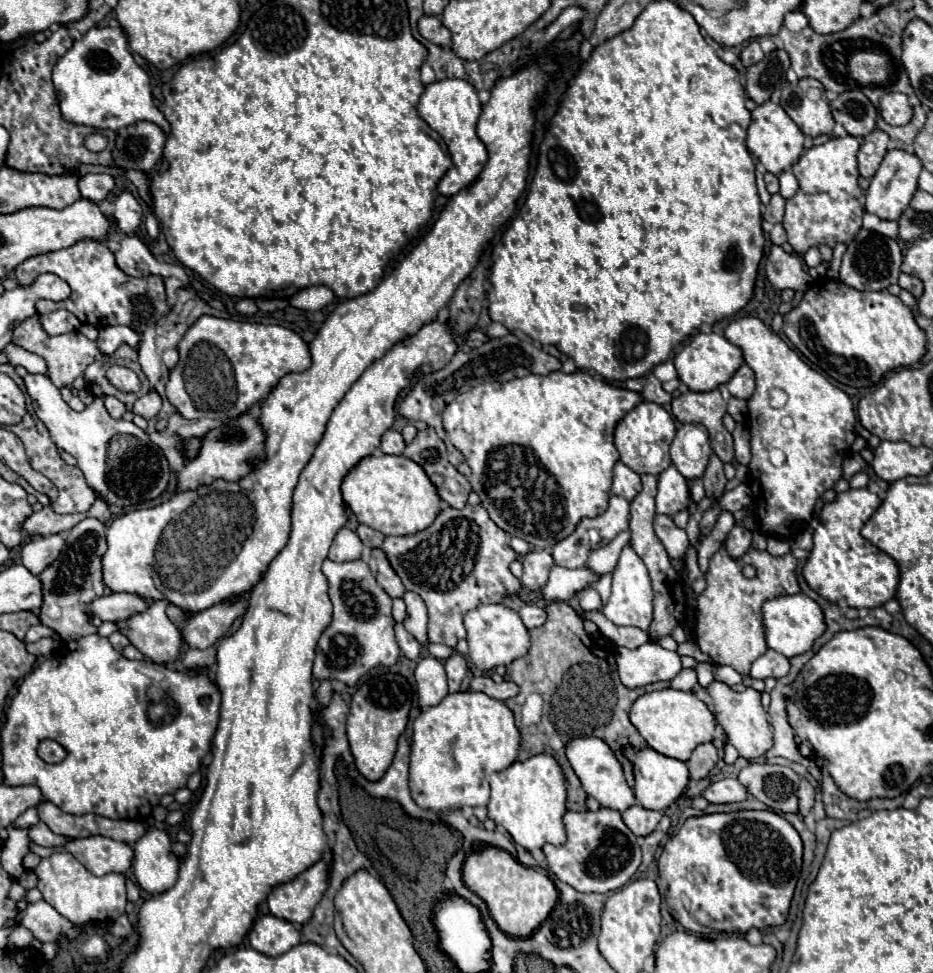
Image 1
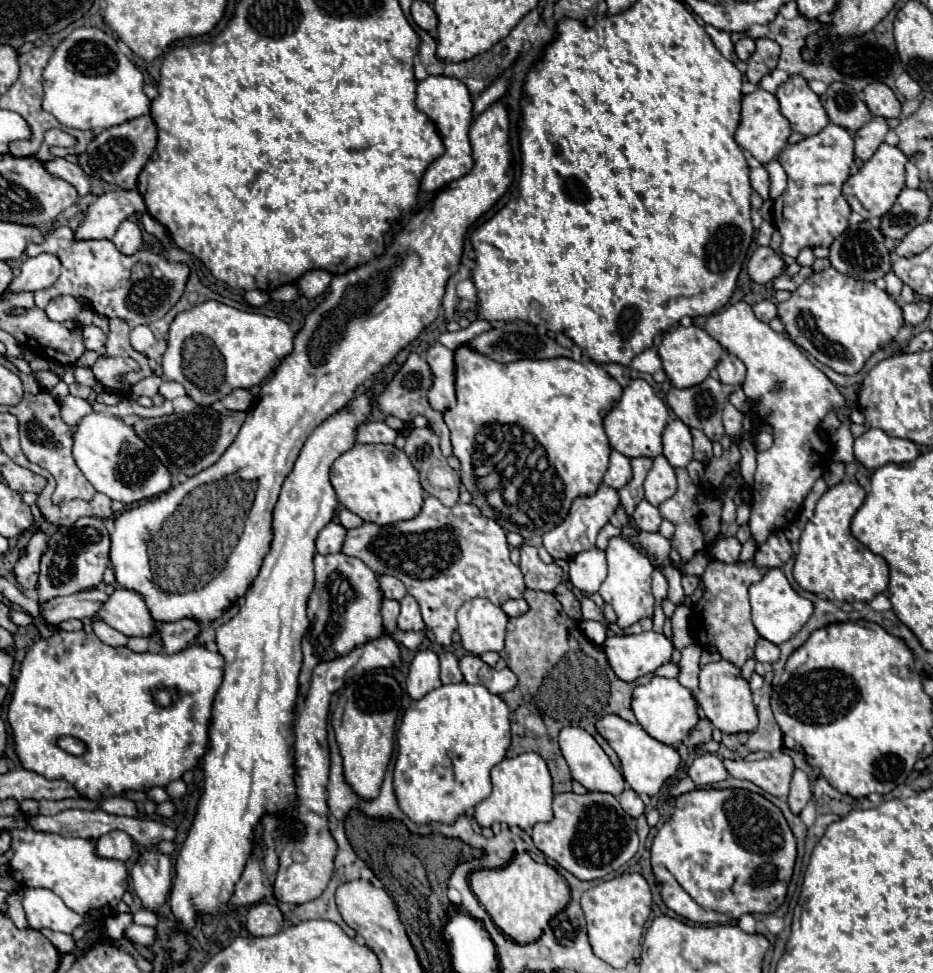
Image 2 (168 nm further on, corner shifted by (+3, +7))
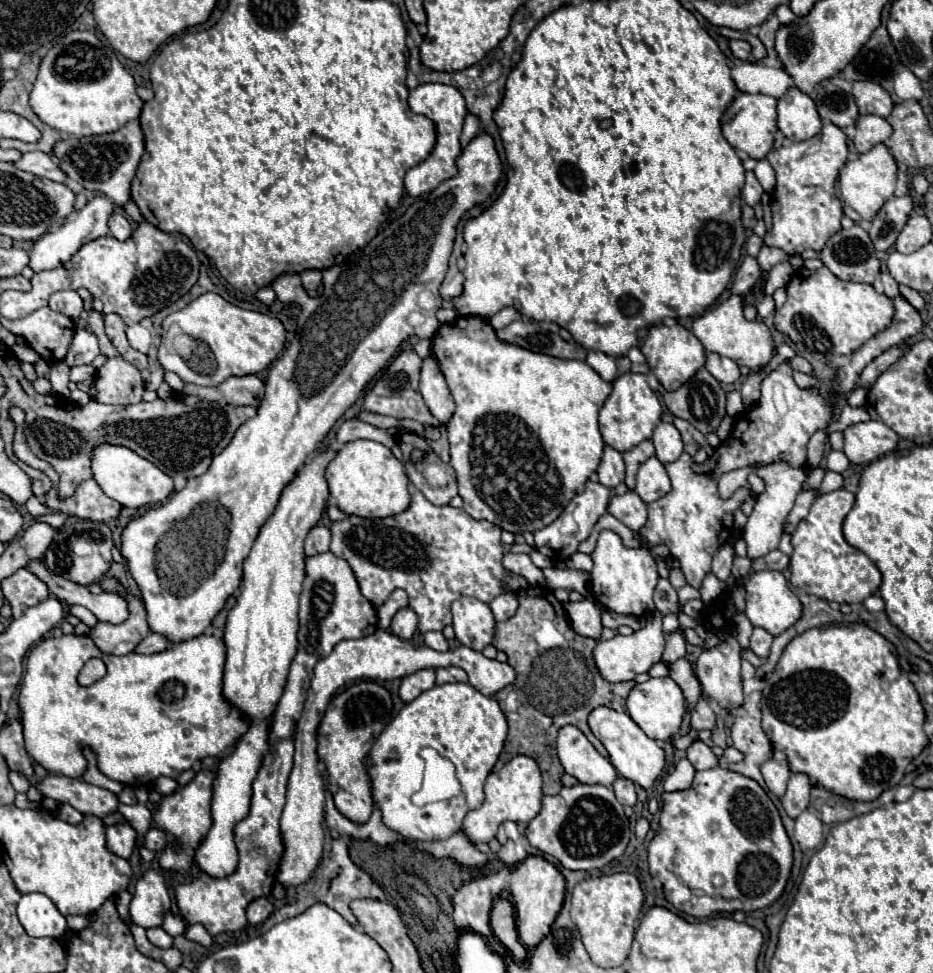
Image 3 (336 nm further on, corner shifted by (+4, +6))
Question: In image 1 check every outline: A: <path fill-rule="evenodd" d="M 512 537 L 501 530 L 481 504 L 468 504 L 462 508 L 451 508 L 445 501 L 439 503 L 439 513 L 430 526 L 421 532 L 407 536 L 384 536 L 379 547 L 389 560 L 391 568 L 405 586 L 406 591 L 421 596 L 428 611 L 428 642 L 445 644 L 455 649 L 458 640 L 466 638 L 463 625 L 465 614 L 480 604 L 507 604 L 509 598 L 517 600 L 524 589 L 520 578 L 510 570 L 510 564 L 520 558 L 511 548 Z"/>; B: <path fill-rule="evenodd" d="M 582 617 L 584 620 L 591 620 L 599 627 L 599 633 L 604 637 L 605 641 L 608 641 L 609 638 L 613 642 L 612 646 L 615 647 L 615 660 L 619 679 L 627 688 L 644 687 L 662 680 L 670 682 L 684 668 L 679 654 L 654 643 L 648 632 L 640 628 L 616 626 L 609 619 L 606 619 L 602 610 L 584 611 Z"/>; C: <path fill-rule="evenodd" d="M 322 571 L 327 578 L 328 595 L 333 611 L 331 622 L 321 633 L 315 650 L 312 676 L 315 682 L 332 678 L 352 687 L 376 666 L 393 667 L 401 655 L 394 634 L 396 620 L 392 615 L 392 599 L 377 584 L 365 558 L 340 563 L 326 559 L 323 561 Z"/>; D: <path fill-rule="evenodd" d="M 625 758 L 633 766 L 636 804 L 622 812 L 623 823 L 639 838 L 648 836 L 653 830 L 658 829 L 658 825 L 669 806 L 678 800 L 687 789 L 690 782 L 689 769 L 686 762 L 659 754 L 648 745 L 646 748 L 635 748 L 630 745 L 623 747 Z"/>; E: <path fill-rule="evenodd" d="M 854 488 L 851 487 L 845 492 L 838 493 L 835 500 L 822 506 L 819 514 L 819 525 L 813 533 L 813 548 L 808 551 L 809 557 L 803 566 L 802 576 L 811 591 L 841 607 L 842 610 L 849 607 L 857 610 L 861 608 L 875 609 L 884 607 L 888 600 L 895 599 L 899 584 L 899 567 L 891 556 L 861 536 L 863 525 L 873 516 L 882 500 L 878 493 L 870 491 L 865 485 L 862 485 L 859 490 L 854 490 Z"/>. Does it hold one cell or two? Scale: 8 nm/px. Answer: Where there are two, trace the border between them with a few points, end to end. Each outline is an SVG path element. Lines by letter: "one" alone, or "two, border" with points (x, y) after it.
A: one
B: two, border (652, 640), (633, 648), (615, 647)
C: one
D: two, border (636, 803), (648, 809), (662, 812)
E: one

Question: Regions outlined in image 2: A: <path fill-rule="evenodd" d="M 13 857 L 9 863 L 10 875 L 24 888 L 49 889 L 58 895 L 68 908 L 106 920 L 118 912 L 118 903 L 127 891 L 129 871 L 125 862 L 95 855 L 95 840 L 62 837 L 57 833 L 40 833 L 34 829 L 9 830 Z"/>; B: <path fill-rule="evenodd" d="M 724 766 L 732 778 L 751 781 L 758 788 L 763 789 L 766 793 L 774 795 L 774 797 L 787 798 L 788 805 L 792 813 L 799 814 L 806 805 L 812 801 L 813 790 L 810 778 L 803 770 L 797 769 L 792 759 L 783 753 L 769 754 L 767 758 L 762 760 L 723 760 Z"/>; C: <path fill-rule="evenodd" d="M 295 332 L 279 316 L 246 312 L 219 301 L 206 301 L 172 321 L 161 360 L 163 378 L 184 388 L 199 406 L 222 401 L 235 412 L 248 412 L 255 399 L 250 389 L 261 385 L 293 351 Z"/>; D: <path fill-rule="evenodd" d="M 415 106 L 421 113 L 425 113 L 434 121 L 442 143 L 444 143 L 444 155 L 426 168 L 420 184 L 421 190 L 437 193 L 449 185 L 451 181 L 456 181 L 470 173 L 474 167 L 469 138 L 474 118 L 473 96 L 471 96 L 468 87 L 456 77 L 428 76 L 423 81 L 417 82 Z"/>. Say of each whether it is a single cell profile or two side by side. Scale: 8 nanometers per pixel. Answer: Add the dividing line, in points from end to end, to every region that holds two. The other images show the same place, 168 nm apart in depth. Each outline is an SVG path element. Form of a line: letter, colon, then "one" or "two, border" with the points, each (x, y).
A: one
B: two, border (796, 768), (789, 783), (787, 798)
C: two, border (248, 390), (246, 388), (238, 388), (221, 400)
D: one

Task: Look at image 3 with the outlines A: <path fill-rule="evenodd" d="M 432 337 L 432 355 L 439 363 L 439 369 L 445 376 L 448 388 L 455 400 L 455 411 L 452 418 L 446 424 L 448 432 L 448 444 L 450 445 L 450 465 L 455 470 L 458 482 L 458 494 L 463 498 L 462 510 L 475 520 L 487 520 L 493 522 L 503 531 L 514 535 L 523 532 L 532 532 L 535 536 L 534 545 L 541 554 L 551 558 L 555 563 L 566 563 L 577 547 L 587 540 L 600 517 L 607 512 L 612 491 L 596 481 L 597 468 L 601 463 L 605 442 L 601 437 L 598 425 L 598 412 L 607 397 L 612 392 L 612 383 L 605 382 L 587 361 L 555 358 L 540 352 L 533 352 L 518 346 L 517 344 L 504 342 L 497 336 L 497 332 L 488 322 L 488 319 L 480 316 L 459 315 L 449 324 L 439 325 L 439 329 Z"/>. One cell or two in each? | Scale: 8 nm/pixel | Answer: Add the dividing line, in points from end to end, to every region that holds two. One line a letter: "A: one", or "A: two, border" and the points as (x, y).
A: two, border (593, 478), (584, 485), (583, 489), (564, 506), (552, 521), (533, 533)

